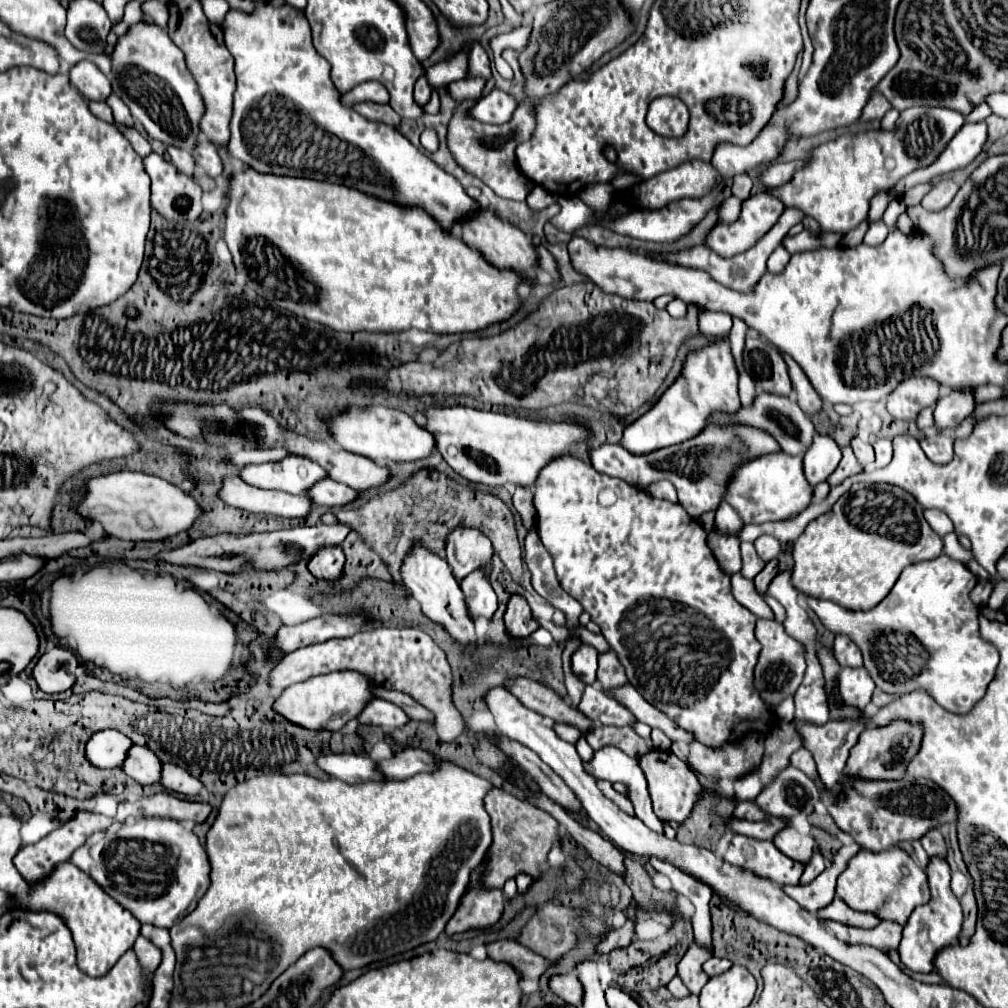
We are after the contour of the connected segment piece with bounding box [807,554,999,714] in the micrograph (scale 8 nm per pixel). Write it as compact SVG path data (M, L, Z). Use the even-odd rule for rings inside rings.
M941 554L935 560L907 566L893 590L873 610L853 612L817 598L807 598L807 602L827 630L847 634L857 642L877 688L887 694L923 688L945 710L967 714L985 696L999 664L997 648L979 634L979 608L969 596L975 584L977 576L961 562ZM889 634L903 634L909 640L889 640Z

